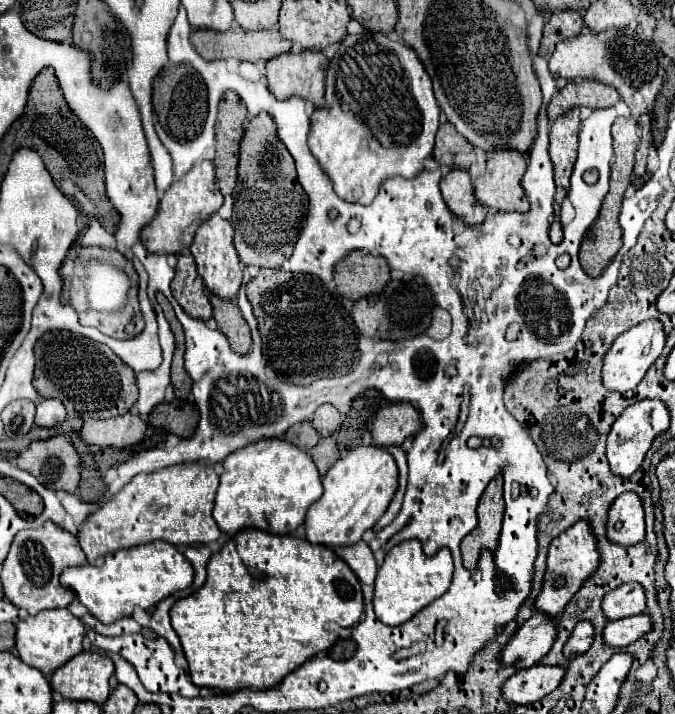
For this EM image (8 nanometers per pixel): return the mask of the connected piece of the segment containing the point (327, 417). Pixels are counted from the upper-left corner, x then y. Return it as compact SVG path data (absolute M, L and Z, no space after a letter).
M324 404L324 406L320 406L316 410L312 424L314 424L314 428L316 428L316 432L320 436L330 436L330 434L334 434L340 428L342 416L340 416L340 412L334 406Z

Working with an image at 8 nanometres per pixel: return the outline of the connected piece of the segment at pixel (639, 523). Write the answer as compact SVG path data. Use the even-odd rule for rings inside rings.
M636 492L618 496L608 512L608 538L616 544L636 544L646 536L644 502Z

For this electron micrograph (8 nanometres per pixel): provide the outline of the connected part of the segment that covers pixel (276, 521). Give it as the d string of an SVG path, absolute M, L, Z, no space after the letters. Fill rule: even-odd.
M268 438L236 450L224 460L212 516L218 528L228 536L244 528L284 536L292 534L304 522L308 506L320 496L322 482L312 458L286 440Z

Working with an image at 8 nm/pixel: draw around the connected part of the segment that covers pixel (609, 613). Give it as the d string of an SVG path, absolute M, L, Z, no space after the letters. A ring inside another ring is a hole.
M626 582L604 596L604 614L608 620L636 616L646 610L646 592L638 582Z

